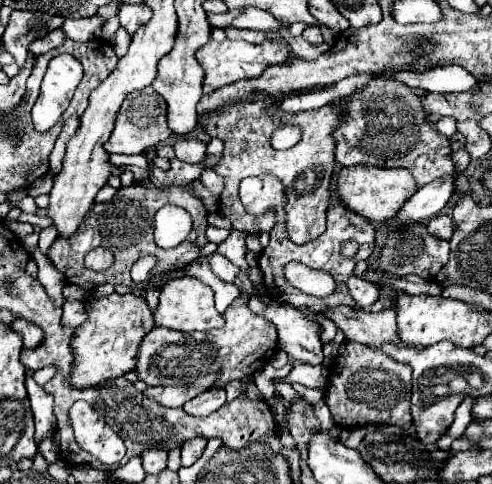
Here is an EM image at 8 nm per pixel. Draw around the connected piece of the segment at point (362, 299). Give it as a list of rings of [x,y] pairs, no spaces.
[[[350,276],[348,282],[346,282],[346,286],[348,286],[350,296],[356,300],[356,304],[358,304],[360,308],[366,308],[366,310],[368,310],[368,308],[378,300],[378,296],[380,296],[380,290],[378,290],[376,284],[372,284],[372,282],[368,282],[368,280],[362,280],[362,278],[358,278],[358,276]]]

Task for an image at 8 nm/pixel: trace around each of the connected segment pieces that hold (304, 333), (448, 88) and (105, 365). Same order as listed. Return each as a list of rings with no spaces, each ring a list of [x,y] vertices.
[[[258,296],[248,298],[248,308],[262,318],[270,318],[270,322],[278,328],[278,346],[284,350],[292,360],[320,366],[324,360],[322,342],[318,338],[318,324],[304,318],[296,308],[288,304],[272,302],[266,306]]]
[[[442,66],[442,68],[434,68],[434,72],[424,72],[424,74],[416,74],[416,72],[390,74],[390,72],[386,72],[386,76],[396,78],[402,84],[422,88],[426,92],[438,92],[438,94],[468,92],[476,84],[476,78],[460,66]]]
[[[110,294],[106,298],[86,300],[84,302],[88,320],[82,328],[76,328],[72,338],[72,374],[68,376],[68,384],[74,388],[92,388],[100,382],[120,378],[124,372],[134,370],[136,348],[142,336],[154,326],[152,312],[144,298],[134,294]]]

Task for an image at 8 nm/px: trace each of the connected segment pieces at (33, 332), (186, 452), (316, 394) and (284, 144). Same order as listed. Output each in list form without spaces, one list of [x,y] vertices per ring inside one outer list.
[[[14,320],[8,328],[22,336],[22,342],[24,342],[26,348],[34,348],[34,344],[38,344],[38,340],[42,340],[40,328],[30,324],[30,322],[26,322],[26,320]]]
[[[192,438],[192,440],[184,442],[182,444],[182,456],[180,456],[182,466],[192,466],[200,458],[204,446],[206,446],[206,440],[202,440],[202,438]]]
[[[293,383],[293,388],[296,388],[296,392],[298,394],[302,394],[304,396],[304,400],[308,400],[310,404],[314,402],[320,402],[322,398],[324,398],[324,390],[318,390],[318,388],[306,388],[306,386],[302,386],[302,384],[299,383]]]
[[[290,126],[280,128],[280,130],[274,132],[274,136],[272,136],[272,144],[274,144],[274,148],[278,148],[278,150],[290,148],[290,146],[294,146],[298,140],[300,140],[298,128],[290,128]]]

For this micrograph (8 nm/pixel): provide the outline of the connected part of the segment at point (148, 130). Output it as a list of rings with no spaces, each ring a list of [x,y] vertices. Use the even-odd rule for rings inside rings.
[[[152,86],[142,90],[138,96],[128,96],[124,100],[122,108],[118,110],[116,126],[114,126],[108,142],[104,144],[104,150],[116,152],[116,154],[140,154],[150,146],[164,144],[172,136],[172,132],[166,124],[166,114],[168,114],[168,106],[162,96],[156,96]]]

